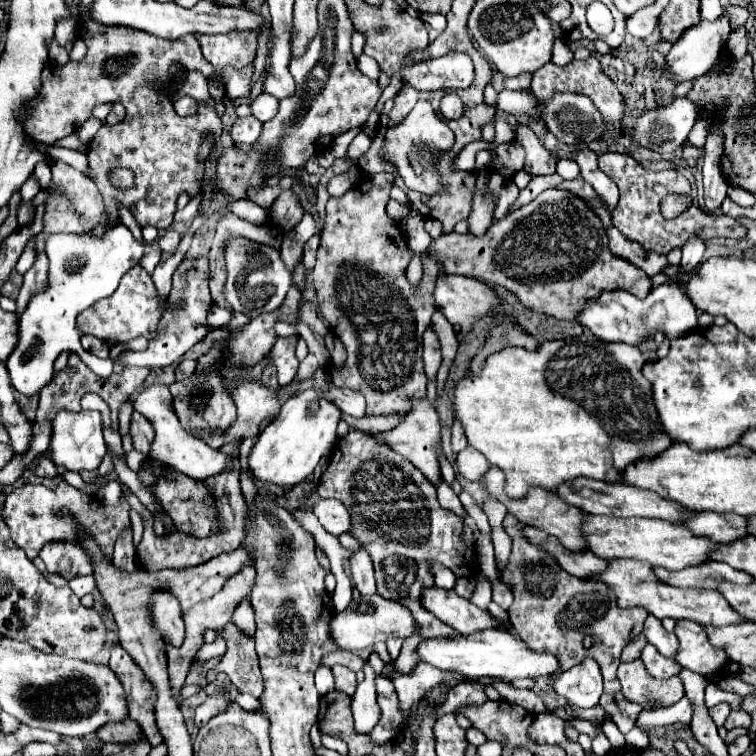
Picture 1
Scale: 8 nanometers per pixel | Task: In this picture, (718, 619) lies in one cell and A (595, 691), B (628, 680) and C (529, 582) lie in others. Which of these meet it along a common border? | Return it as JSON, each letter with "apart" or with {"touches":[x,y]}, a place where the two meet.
{"A":"apart","B":"apart","C":{"touches":[615,596]}}

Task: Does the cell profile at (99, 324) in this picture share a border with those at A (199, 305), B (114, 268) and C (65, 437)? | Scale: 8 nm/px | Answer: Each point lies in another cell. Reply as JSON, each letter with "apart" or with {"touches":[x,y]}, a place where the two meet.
{"A":{"touches":[158,322]},"B":{"touches":[103,298]},"C":"apart"}

